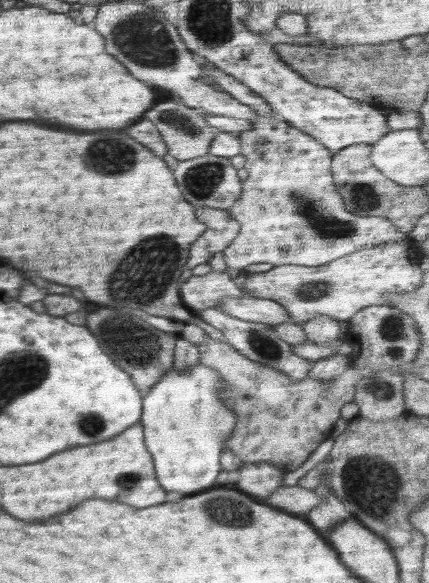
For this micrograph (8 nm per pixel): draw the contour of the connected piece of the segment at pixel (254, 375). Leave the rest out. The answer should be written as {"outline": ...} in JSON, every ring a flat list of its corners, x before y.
{"outline":[[211,338,204,343,198,343,198,351,200,352,200,363,202,365,210,366,212,369,215,369,225,380,225,385,219,394,219,398,222,400,224,406,229,408,231,412,236,414,236,425,233,429,230,438,226,440,226,450,231,451,235,456,238,456,243,463,269,463,273,466,279,467,284,473,291,472,292,470,298,469,306,460,309,458,309,455,327,438,330,438,331,433,333,432,333,426,337,420,340,418,341,409,354,400,355,387,360,380,369,375,371,372,364,371,363,369,358,369,357,367,347,367,340,375,337,375,329,384,324,383,323,381,317,380,316,378,310,377,307,375,305,378,302,378,300,381,292,381,292,378,284,372,279,372,273,367,264,367,262,364,255,362,243,356,238,350,235,350,229,343,225,340,217,341]]}

